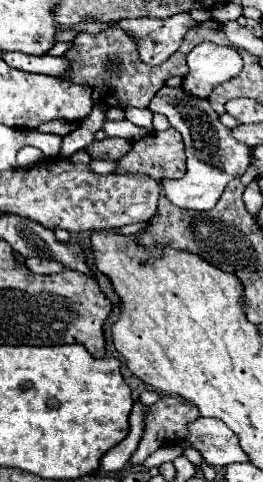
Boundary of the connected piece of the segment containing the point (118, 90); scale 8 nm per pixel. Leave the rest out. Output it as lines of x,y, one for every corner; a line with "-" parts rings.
208,19
208,21
198,23
196,27
192,27
184,35
184,41
182,41
180,49
174,55
170,55
166,59
166,63
162,63
158,67
150,67
150,65
140,61
138,51
136,51
136,43
122,29
110,27
110,29
100,31
98,35
82,31
82,33
78,33
74,37
74,41
72,41
74,45
62,55
62,57
68,59
68,75
66,75
66,79
72,81
72,83
78,83
78,85
86,83
88,87
98,89
100,99
106,105
122,107
122,109
126,109
126,107
144,109
144,107
150,105
152,97
164,85
166,79
170,79
170,77
186,77
188,75
186,55
196,47
196,43
204,43
204,41
214,41
218,45
228,45
230,43
226,39
224,31
222,31
222,25
218,21
214,21
214,19

